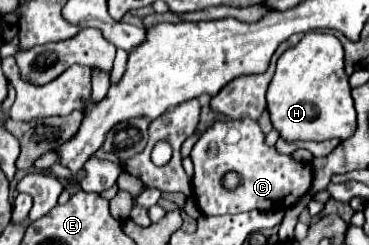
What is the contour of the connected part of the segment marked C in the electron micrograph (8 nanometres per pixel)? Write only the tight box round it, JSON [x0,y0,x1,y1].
[190,120,312,216]

